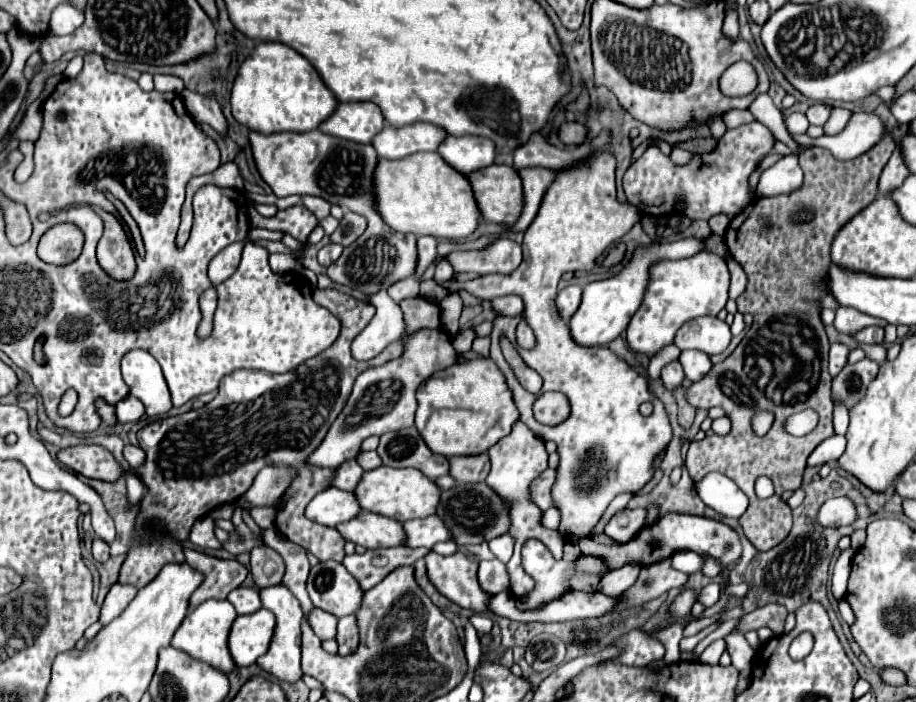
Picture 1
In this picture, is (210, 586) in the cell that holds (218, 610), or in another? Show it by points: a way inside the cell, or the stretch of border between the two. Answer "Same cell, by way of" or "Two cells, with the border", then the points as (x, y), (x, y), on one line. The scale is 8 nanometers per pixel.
Two cells, with the border (188, 612), (193, 612), (199, 605), (201, 605), (201, 603), (204, 603), (209, 599), (227, 600)

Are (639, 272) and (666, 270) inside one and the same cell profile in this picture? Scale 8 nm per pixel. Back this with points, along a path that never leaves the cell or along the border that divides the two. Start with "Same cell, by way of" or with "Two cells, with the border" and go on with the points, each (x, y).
Two cells, with the border (636, 312), (641, 308), (641, 303), (644, 301), (646, 290), (651, 282), (650, 270), (652, 266), (657, 265), (661, 261), (686, 259), (701, 252)

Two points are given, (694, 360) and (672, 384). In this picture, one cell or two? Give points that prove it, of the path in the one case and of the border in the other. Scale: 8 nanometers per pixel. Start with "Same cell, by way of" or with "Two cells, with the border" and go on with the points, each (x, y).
Two cells, with the border (678, 360), (678, 362), (683, 366), (683, 371), (685, 372), (686, 378)

